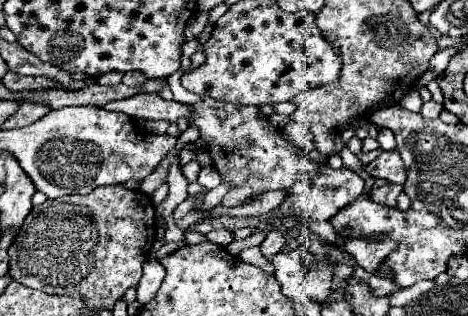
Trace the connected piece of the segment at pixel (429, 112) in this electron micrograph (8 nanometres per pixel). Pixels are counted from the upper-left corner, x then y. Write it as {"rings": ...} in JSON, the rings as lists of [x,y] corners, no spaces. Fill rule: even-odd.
{"rings":[[[429,100],[429,102],[425,102],[425,104],[421,106],[421,112],[419,112],[419,114],[421,114],[423,118],[437,118],[441,110],[443,110],[441,104],[437,104],[435,100]]]}

